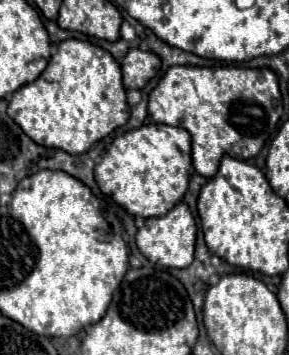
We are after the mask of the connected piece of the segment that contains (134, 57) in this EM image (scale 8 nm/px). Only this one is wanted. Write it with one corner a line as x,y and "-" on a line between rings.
129,48
129,52
121,58
125,88
141,90
159,72
159,68
161,68
161,58
155,52

